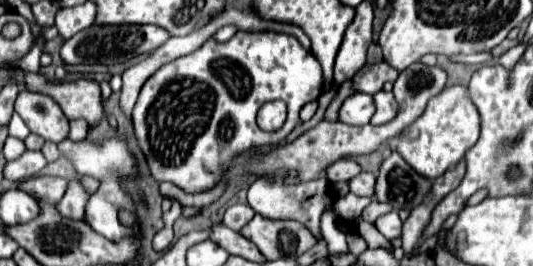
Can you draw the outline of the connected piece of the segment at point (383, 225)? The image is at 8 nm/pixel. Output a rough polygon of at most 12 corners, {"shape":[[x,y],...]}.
{"shape":[[395,210],[375,220],[387,240],[401,234],[401,218]]}

